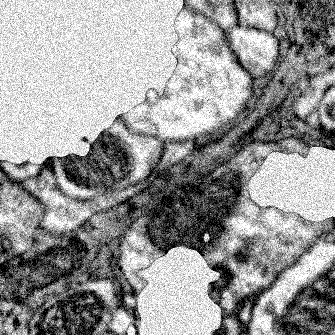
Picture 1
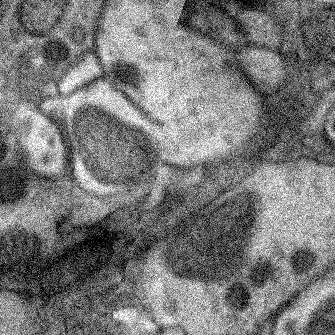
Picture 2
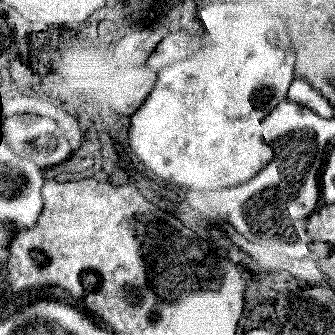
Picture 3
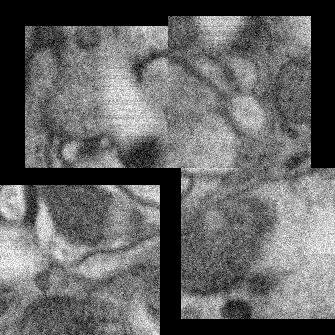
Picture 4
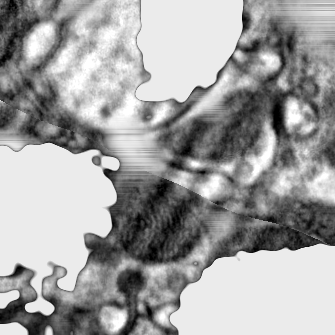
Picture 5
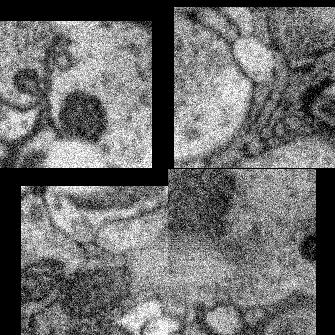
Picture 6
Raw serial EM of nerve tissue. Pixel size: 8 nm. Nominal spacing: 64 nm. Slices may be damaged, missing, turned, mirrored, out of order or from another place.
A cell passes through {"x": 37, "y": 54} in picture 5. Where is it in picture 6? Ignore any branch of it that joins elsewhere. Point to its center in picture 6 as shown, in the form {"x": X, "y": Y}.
{"x": 255, "y": 59}

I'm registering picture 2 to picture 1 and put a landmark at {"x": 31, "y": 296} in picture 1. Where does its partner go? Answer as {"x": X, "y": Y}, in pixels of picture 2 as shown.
{"x": 59, "y": 292}

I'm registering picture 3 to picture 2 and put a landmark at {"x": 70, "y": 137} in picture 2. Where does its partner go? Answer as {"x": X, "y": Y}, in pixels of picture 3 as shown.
{"x": 320, "y": 161}

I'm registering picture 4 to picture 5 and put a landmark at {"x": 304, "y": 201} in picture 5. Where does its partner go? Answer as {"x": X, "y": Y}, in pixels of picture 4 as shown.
{"x": 10, "y": 283}

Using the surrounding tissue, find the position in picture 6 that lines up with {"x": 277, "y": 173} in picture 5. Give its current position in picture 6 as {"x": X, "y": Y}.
{"x": 48, "y": 234}

